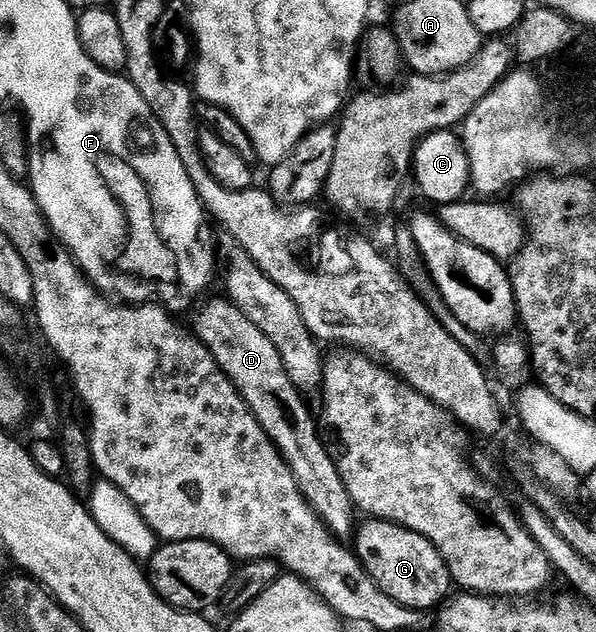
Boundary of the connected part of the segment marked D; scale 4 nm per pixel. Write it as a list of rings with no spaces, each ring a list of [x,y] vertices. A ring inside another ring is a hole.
[[[222,299],[222,301],[209,301],[197,314],[193,317],[193,325],[191,324],[192,332],[198,339],[200,339],[204,345],[207,347],[207,351],[211,351],[211,355],[215,359],[215,363],[219,363],[219,367],[227,375],[227,379],[232,383],[232,385],[237,388],[239,395],[247,403],[249,410],[255,415],[255,419],[259,423],[259,427],[263,427],[263,431],[268,437],[273,441],[273,446],[281,452],[281,458],[289,464],[289,470],[293,472],[293,478],[297,481],[297,486],[299,491],[305,496],[305,502],[308,503],[314,511],[317,513],[317,518],[321,520],[333,532],[333,536],[338,539],[347,539],[354,534],[355,520],[353,521],[353,513],[355,514],[355,506],[351,495],[347,495],[347,487],[343,487],[343,481],[341,476],[337,471],[337,465],[333,455],[329,455],[328,451],[325,450],[325,445],[321,442],[321,437],[317,434],[318,422],[315,420],[313,422],[313,417],[309,414],[309,409],[305,406],[305,401],[303,398],[302,390],[298,389],[297,386],[291,383],[291,379],[287,375],[287,371],[283,367],[283,359],[279,359],[279,351],[275,351],[275,346],[271,343],[271,339],[267,339],[267,335],[263,335],[263,331],[259,331],[259,327],[255,327],[255,323],[251,323],[251,319],[247,319],[247,315],[243,315],[243,311],[239,311],[239,307],[233,304],[232,301],[228,299]]]

